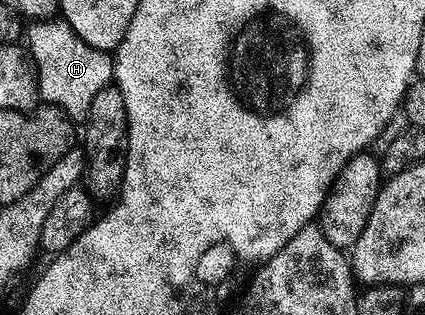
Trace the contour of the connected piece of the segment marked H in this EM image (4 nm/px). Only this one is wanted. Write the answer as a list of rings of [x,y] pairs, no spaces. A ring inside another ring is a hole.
[[[46,18],[32,22],[25,31],[25,41],[39,84],[40,98],[55,104],[73,119],[84,118],[98,91],[114,78],[114,62],[104,51],[89,47],[62,18]]]

